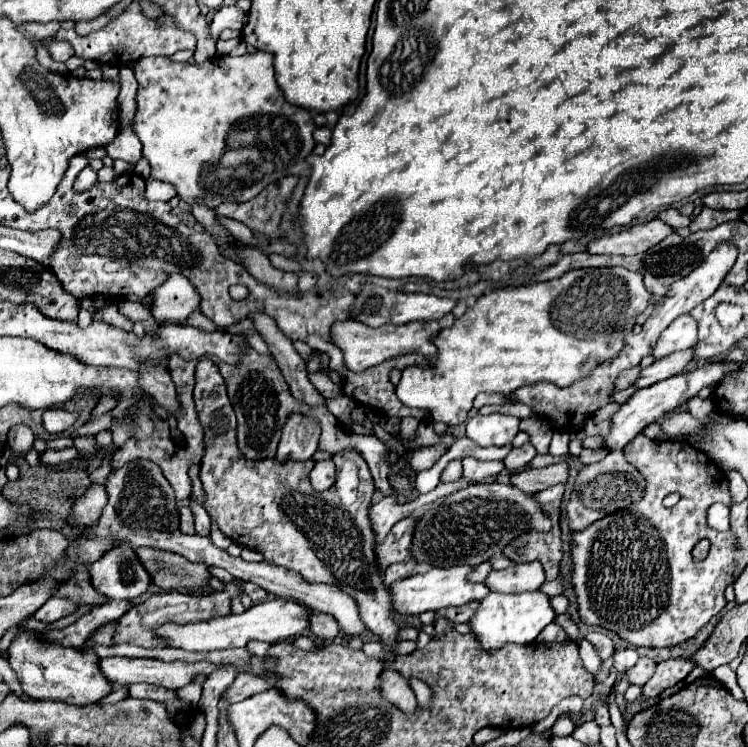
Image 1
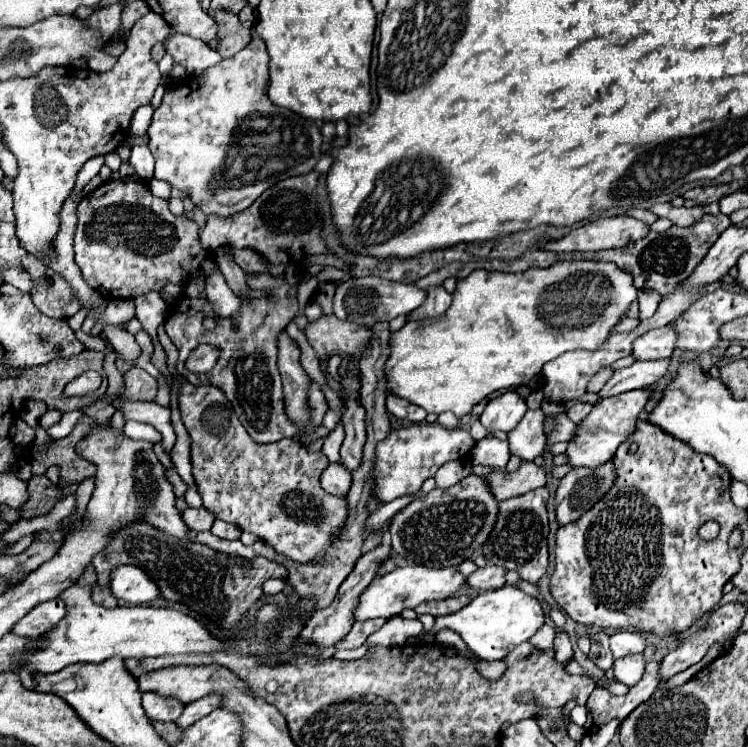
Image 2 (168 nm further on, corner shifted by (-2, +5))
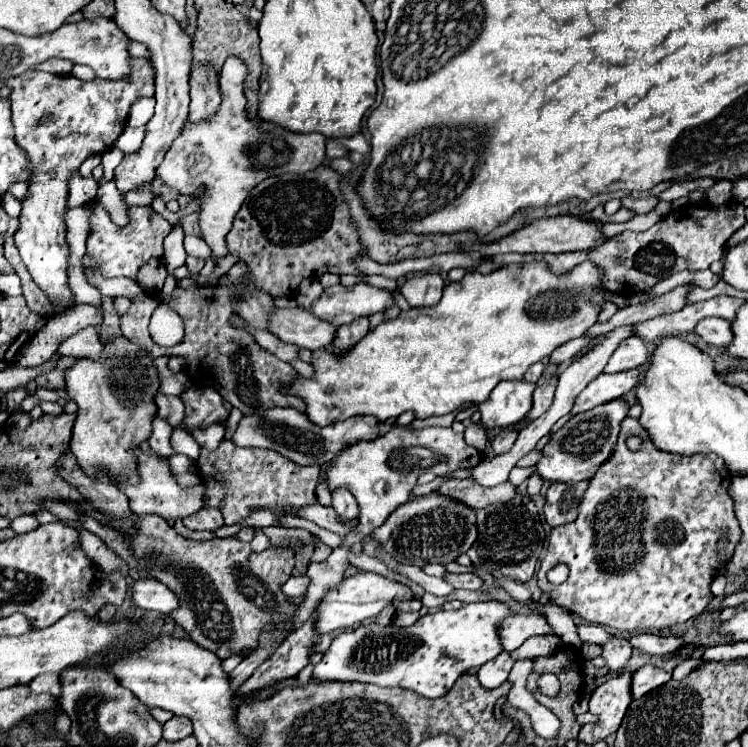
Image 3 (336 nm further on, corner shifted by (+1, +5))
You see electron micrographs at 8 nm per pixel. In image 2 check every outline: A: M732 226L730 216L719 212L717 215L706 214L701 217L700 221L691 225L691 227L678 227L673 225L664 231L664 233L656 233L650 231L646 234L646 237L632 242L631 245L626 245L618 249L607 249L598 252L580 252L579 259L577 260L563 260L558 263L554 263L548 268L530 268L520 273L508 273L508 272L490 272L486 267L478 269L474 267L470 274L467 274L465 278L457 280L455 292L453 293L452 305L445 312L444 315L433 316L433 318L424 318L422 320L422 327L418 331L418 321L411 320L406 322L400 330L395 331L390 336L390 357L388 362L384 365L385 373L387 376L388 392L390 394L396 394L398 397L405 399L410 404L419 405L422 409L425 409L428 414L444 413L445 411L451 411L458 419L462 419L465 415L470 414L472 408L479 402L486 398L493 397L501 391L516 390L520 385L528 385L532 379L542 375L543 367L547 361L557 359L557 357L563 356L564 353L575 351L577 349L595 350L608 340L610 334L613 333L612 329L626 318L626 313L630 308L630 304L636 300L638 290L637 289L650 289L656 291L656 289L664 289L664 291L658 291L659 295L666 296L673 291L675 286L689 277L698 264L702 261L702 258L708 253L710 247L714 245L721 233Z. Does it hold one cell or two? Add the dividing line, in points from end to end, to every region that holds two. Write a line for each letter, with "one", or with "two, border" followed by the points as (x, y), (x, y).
A: two, border (578, 259), (611, 261), (632, 276), (632, 283), (637, 288)

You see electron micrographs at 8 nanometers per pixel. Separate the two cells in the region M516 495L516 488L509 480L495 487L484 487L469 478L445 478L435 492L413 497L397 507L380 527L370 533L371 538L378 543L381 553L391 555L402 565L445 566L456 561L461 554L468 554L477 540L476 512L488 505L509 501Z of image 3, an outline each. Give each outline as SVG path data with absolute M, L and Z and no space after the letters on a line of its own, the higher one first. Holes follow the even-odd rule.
M445 478L437 486L435 492L438 495L453 498L454 501L468 505L475 512L488 505L493 505L511 500L518 495L516 488L509 480L495 487L484 487L476 485L472 479L448 479Z
M433 492L406 501L370 534L381 553L391 555L397 563L420 568L430 564L445 566L461 554L468 554L477 540L476 512L453 498Z

